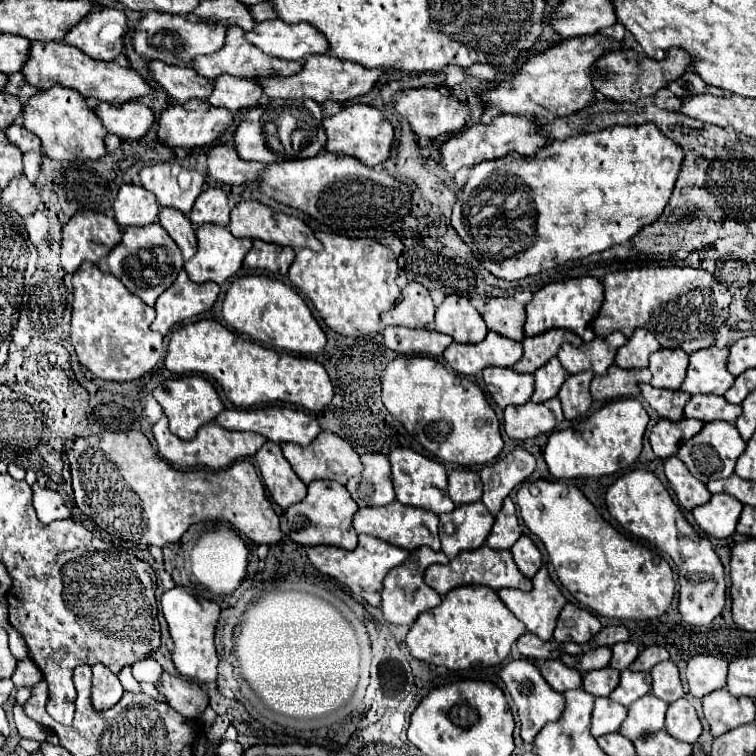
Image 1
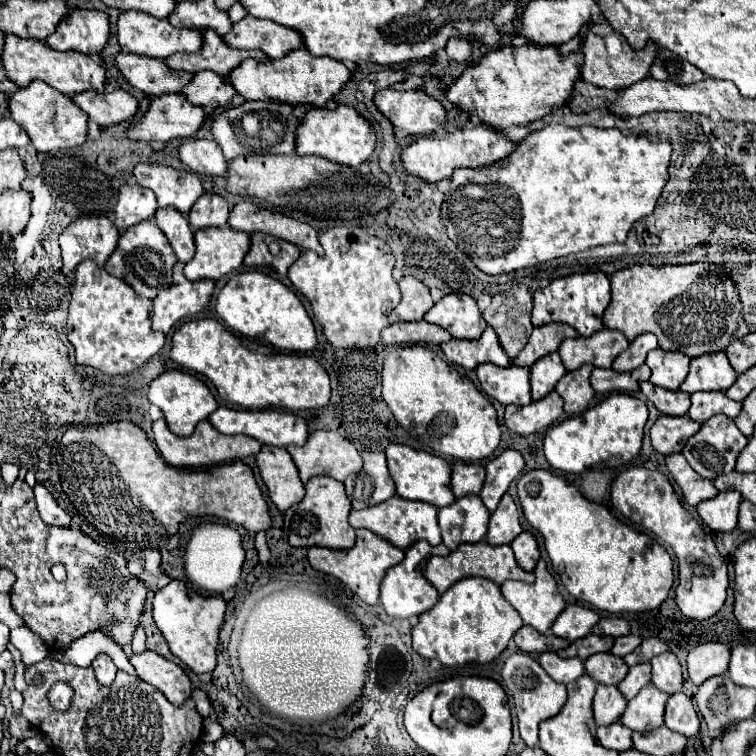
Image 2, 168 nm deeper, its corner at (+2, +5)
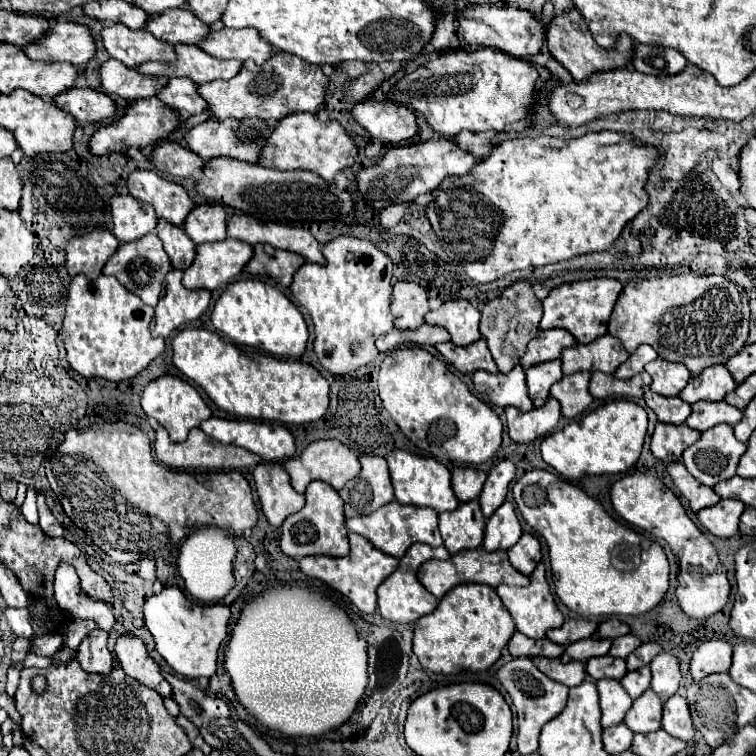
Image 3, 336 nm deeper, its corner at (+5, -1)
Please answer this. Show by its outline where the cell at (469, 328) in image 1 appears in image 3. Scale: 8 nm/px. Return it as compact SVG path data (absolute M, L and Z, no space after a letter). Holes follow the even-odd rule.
M448 300L438 310L426 314L426 324L444 326L456 346L468 346L480 340L480 312L468 300Z

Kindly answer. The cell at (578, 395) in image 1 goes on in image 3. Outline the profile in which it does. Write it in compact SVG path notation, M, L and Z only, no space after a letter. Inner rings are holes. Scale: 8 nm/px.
M576 372L572 376L564 376L552 386L550 394L560 402L564 418L576 418L592 404L594 398L588 392L588 380L590 372Z

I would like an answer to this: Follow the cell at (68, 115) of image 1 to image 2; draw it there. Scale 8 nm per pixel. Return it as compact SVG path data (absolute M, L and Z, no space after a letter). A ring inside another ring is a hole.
M33 80L29 86L19 88L9 98L9 116L23 126L23 130L29 134L33 146L37 152L51 152L51 150L63 150L81 146L87 140L87 122L89 116L67 96L59 90L51 88L45 82Z

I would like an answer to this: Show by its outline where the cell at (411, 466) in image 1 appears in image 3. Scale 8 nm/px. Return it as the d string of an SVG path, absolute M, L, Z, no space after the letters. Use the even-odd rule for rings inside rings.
M392 450L386 456L386 460L388 460L390 476L392 476L394 494L400 504L428 506L428 508L434 508L436 512L452 512L460 504L450 486L450 470L436 458L418 456L418 454L410 454L404 450Z

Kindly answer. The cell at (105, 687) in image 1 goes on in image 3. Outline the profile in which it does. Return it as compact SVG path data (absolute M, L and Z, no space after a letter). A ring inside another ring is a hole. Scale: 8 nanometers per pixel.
M96 628L76 648L78 662L86 672L108 674L112 670L112 652L108 650L106 640L108 640L108 634Z

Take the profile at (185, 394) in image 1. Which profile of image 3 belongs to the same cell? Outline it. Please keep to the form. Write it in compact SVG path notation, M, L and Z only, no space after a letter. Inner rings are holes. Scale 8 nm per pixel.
M164 374L164 376L152 380L144 388L142 408L150 418L156 418L168 430L172 442L184 442L192 428L200 426L200 422L204 422L208 416L212 416L210 408L206 406L202 396L196 392L196 388L190 386L186 380L182 380L180 376L170 376L170 374Z

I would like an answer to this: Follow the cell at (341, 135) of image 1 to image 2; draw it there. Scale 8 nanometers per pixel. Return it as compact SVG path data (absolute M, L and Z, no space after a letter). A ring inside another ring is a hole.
M339 104L335 110L329 108L315 108L309 110L303 116L303 126L297 130L297 154L305 156L305 154L315 154L315 156L323 156L327 160L351 166L351 168L359 168L365 160L369 160L369 156L373 154L375 146L377 146L377 132L375 126L365 120L355 106L349 104Z

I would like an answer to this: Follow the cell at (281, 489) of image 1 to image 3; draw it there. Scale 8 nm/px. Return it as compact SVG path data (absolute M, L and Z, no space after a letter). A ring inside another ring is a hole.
M258 464L252 474L260 498L260 508L270 526L280 528L290 514L304 506L304 496L290 486L290 476L280 464Z

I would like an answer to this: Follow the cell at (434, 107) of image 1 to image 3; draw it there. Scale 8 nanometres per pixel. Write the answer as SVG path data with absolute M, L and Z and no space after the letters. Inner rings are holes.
M388 100L358 102L352 108L352 116L372 138L380 138L390 144L406 142L418 134L414 112Z

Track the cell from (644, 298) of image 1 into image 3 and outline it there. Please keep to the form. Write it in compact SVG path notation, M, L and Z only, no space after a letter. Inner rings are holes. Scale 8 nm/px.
M682 274L632 280L614 306L608 332L620 338L630 354L640 344L650 344L660 358L680 362L696 376L708 366L726 364L746 346L750 332L748 296L726 276Z

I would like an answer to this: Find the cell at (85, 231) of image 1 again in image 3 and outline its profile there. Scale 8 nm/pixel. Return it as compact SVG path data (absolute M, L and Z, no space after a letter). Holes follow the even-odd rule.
M92 230L84 236L76 236L66 246L66 268L70 276L84 274L98 278L108 258L118 250L118 238L108 230Z

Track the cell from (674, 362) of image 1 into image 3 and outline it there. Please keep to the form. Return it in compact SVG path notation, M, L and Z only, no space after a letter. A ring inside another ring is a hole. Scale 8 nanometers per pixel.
M662 358L648 362L646 372L652 376L652 392L662 396L678 396L678 392L688 384L690 378L690 372L684 364L668 362Z

